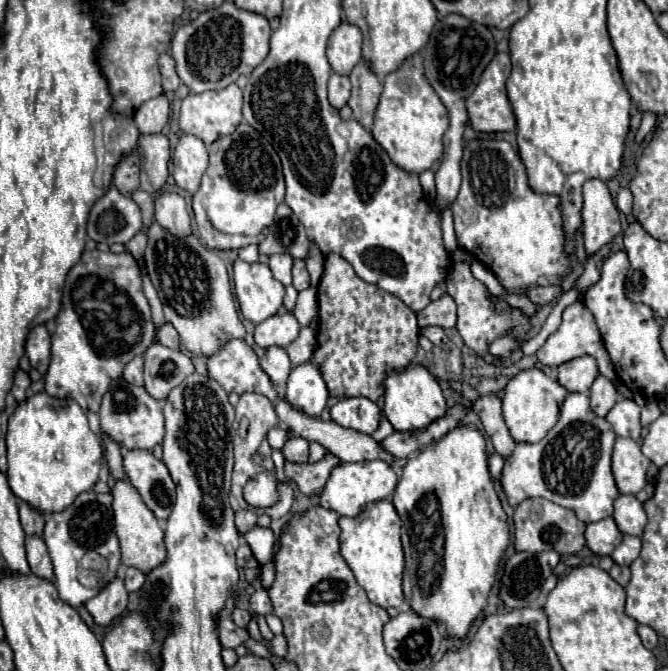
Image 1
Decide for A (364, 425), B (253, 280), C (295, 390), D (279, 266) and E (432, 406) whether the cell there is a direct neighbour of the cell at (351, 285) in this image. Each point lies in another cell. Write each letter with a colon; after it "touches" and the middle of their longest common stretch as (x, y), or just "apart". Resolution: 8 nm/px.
A: touches (357, 396)
B: apart
C: touches (321, 377)
D: apart
E: touches (387, 377)

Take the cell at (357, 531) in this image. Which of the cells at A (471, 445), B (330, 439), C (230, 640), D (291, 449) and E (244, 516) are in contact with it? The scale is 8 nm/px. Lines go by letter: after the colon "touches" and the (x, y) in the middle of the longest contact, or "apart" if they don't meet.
A: touches (402, 550)
B: apart
C: apart
D: apart
E: apart

